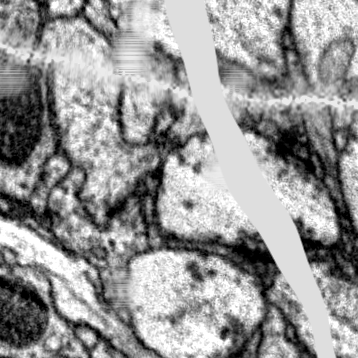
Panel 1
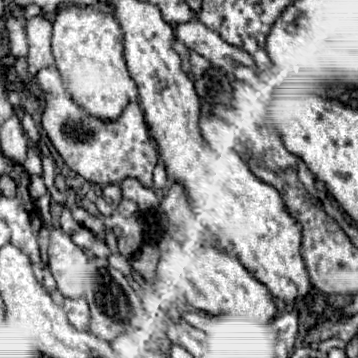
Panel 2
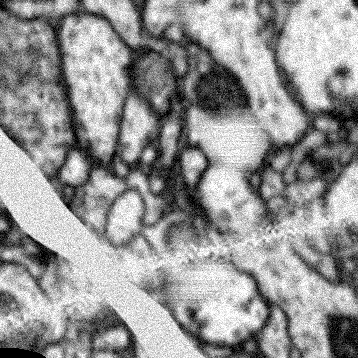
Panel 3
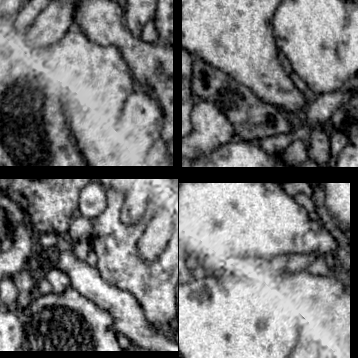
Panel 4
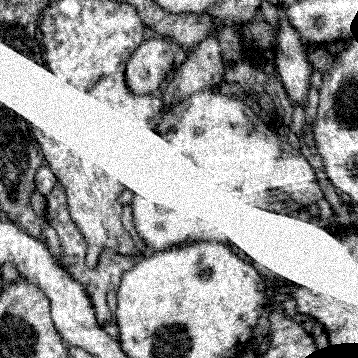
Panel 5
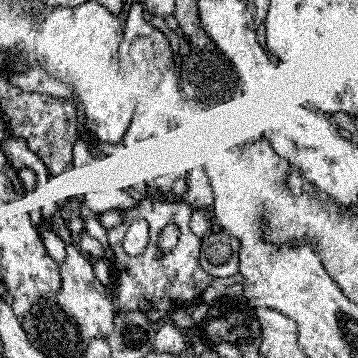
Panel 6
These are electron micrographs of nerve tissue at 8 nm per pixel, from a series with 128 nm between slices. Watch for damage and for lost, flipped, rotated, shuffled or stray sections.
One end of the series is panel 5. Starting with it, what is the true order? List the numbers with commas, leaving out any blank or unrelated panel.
5, 1, 4, 3, 6, 2

